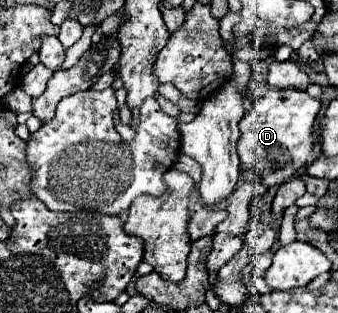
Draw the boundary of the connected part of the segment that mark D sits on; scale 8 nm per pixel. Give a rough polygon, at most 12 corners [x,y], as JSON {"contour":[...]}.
{"contour":[[269,89],[241,119],[247,181],[307,167],[321,101]]}

